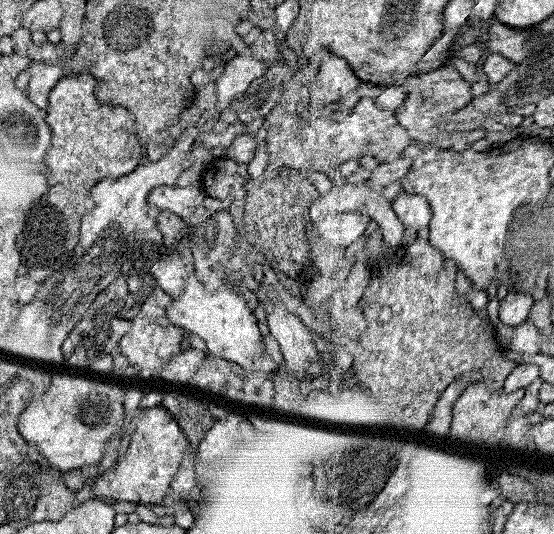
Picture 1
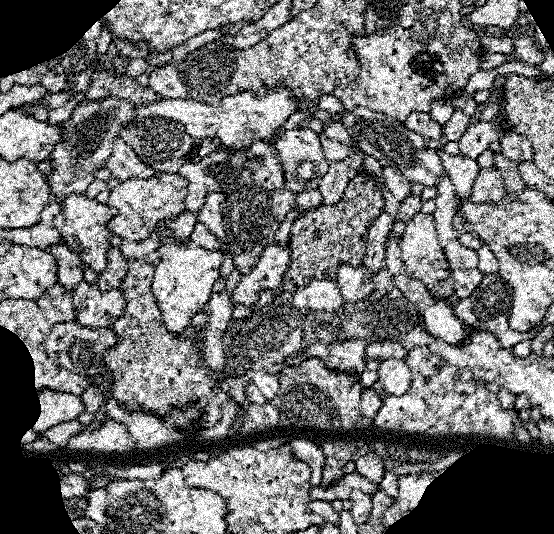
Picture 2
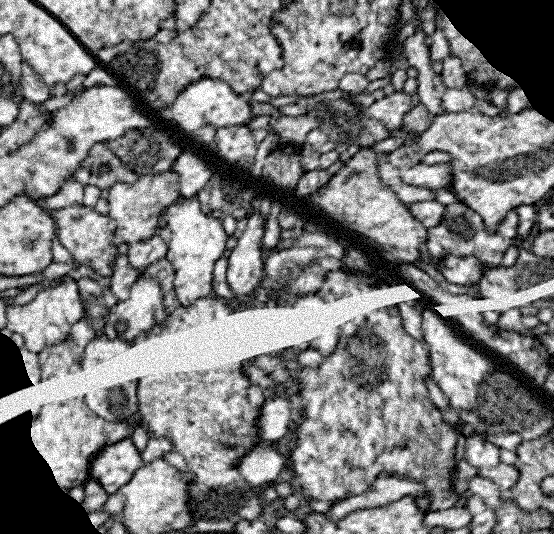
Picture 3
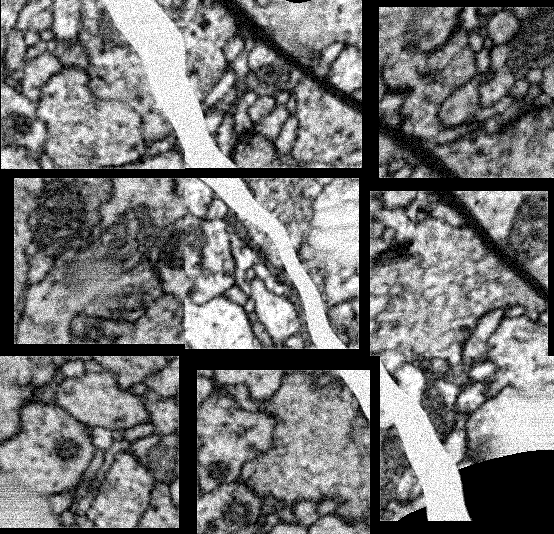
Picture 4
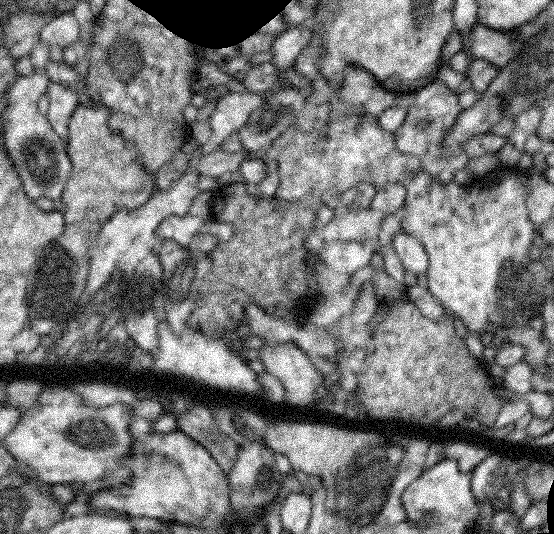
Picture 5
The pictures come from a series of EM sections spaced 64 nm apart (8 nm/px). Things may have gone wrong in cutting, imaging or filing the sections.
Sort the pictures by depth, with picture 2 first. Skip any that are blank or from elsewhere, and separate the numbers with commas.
2, 3, 4, 1, 5

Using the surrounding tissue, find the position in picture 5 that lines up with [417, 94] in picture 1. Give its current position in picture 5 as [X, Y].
[413, 114]

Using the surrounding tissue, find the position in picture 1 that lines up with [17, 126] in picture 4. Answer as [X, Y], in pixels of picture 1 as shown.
[23, 135]

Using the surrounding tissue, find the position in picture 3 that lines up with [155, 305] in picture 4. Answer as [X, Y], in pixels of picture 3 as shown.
[162, 174]

